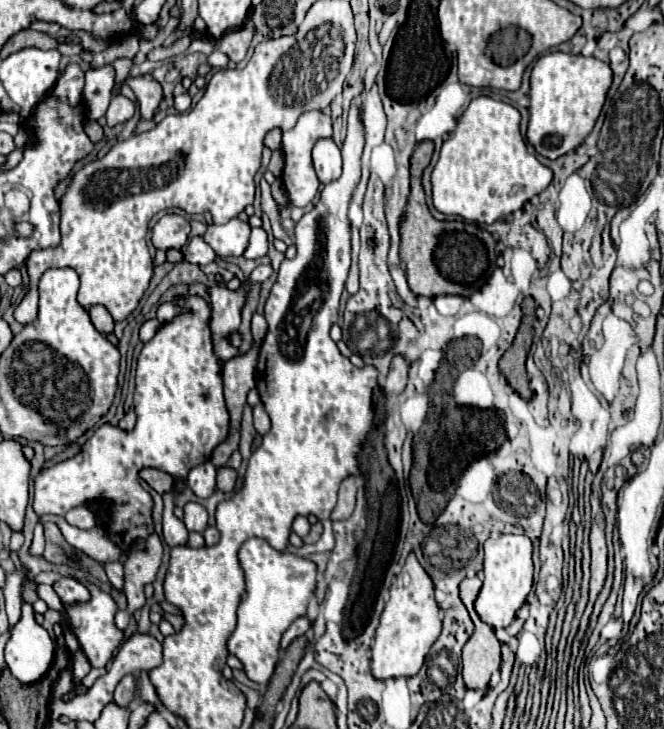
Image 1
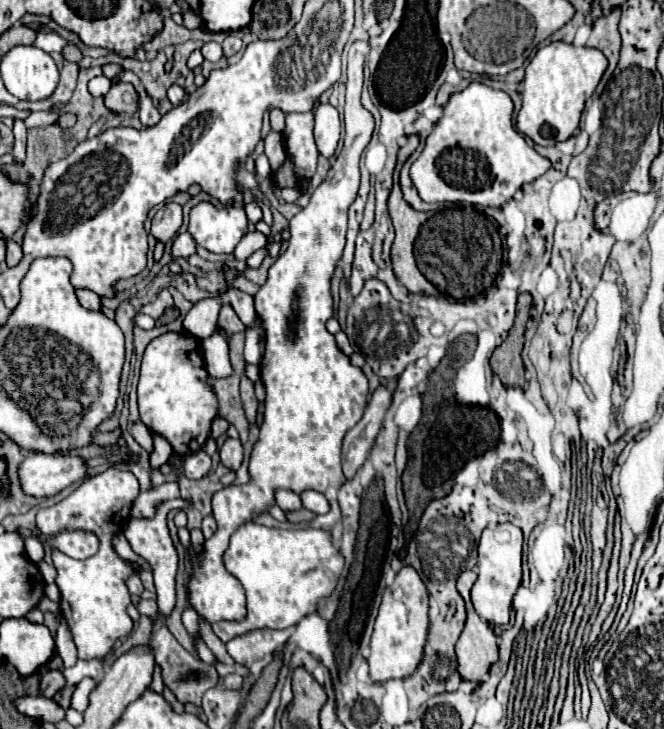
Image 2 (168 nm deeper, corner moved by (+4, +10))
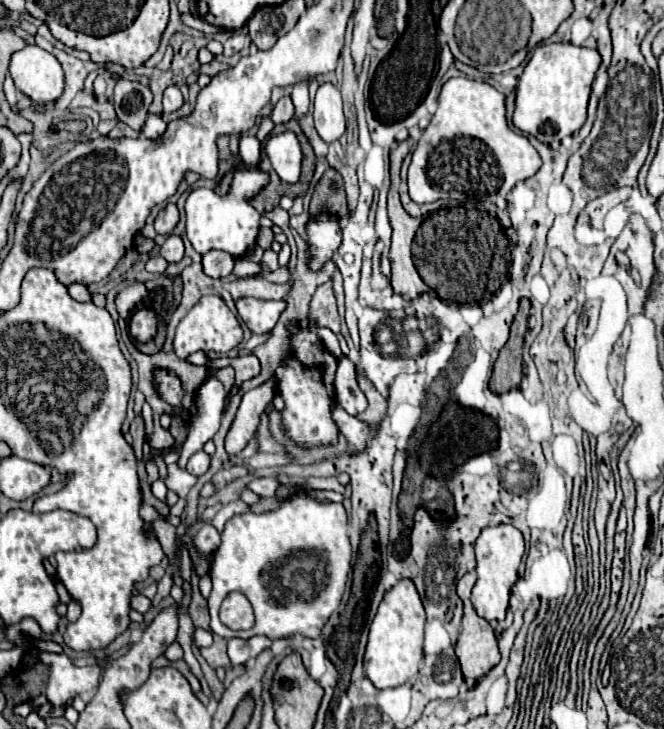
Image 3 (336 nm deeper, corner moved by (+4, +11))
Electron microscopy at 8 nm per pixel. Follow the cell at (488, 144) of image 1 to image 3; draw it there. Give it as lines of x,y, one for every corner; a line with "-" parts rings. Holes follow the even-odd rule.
466,76
450,78
440,92
438,110
412,154
408,194
416,204
440,198
478,204
506,196
518,180
534,176
540,166
542,158
528,138
508,128
502,92

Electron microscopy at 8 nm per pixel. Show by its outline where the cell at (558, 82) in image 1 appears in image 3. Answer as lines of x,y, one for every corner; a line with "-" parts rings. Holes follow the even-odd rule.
556,42
536,48
518,80
516,110
512,120
514,126
526,134
536,136
544,144
572,136
586,122
590,86
600,62
602,58
598,50
574,44

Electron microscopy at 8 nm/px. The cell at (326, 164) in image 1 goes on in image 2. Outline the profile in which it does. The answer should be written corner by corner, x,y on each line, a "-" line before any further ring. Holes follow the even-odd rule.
320,103
316,107
316,125
314,125
314,139
316,147
324,157
332,157
340,139
340,115
338,109
330,103

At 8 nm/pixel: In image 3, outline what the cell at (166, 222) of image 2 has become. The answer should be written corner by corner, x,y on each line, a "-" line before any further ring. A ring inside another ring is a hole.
168,204
164,210
158,212
158,216
154,220
156,232
164,234
164,236
172,234
172,230
176,228
176,224
178,224
178,208
176,208
176,204

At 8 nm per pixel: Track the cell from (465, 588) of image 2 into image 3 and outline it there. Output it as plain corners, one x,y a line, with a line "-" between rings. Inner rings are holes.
468,572
464,574
460,580
458,580
458,596
462,598
464,602
464,618
462,618
462,632
458,636
458,642
456,642
456,656
458,656
458,662
460,662
460,668
462,668
462,674
466,680
478,680
480,676
488,674
498,662
500,662
500,650
498,650
498,642
496,642
496,636
494,636
494,630
492,626
480,618
470,602
470,590
476,582
476,574
474,572

